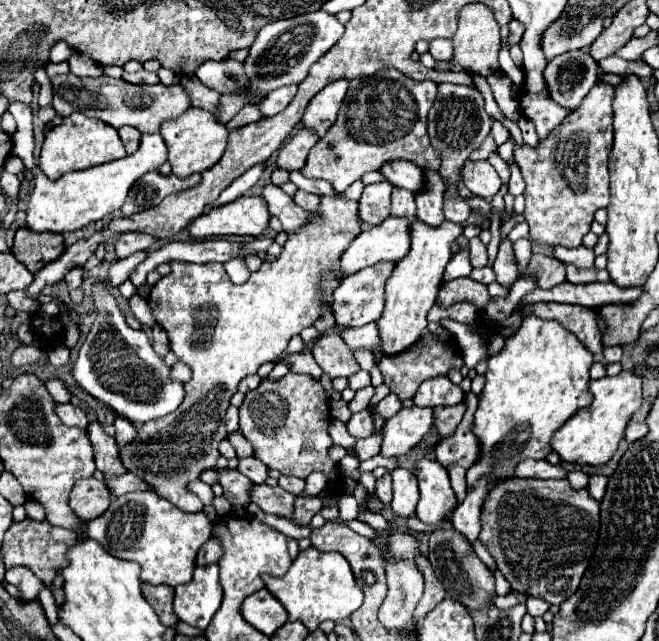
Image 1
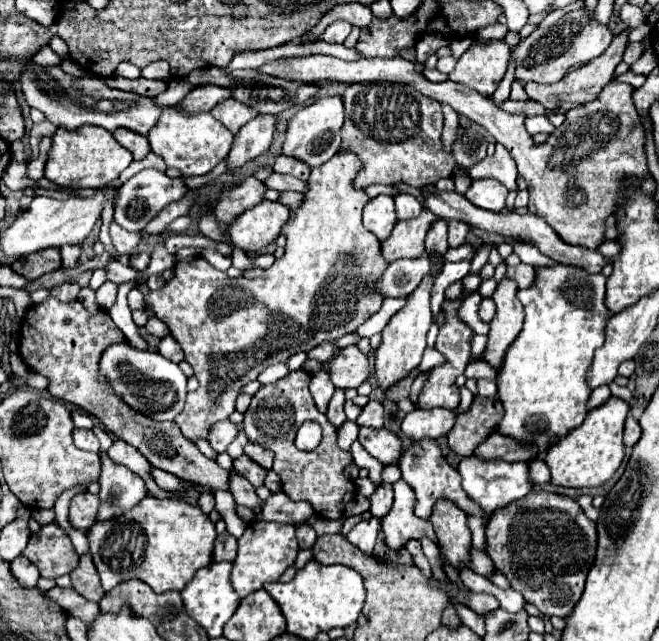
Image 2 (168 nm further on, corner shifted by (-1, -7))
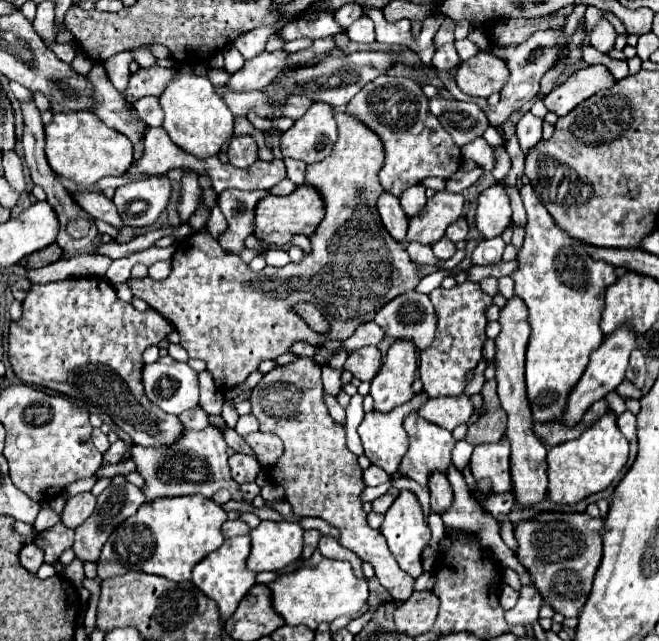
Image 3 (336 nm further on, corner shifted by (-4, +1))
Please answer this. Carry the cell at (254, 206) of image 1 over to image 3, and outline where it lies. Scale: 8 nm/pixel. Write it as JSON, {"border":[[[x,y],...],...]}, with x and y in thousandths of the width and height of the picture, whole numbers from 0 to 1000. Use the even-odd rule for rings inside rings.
{"border":[[[466,284],[451,290],[439,306],[405,303],[387,328],[387,356],[390,356],[387,368],[396,378],[411,384],[436,384],[442,381],[442,371],[448,365],[460,365],[460,368],[475,365],[475,359],[481,359],[481,353],[487,349],[487,340],[493,337],[490,328],[493,324],[487,315],[487,303],[481,303],[481,296],[475,296],[475,290],[469,290]]]}

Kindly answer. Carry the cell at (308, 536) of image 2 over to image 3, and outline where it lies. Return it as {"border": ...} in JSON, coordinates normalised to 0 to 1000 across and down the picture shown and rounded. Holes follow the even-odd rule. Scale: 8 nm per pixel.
{"border":[[[466,827],[466,830],[463,830],[463,855],[460,855],[460,874],[472,871],[472,864],[481,858],[484,839],[487,839],[487,830],[484,830],[484,827]]]}

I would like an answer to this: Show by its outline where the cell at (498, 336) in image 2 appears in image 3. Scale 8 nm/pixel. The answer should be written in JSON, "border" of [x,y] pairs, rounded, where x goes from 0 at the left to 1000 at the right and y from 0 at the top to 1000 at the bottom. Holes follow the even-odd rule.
{"border":[[[781,462],[769,471],[757,493],[760,521],[751,527],[754,552],[754,615],[760,624],[763,640],[772,649],[769,661],[769,683],[775,690],[775,743],[778,743],[778,771],[781,783],[791,793],[809,793],[815,783],[827,777],[830,768],[830,696],[809,677],[809,652],[803,640],[803,624],[797,621],[797,540],[803,534],[803,502],[800,502],[800,480]]]}

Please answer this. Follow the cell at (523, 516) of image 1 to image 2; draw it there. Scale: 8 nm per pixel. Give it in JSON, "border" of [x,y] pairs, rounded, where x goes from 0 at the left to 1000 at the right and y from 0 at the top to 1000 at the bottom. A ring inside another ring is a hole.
{"border":[[[807,764],[807,768],[798,771],[795,777],[780,780],[780,783],[774,783],[771,789],[762,789],[762,793],[756,793],[756,796],[750,796],[750,799],[744,802],[741,817],[737,817],[737,842],[741,842],[741,846],[737,846],[737,861],[741,861],[741,867],[747,871],[753,889],[762,892],[762,895],[774,905],[774,914],[777,914],[783,924],[789,924],[789,927],[798,933],[798,939],[810,942],[825,961],[850,961],[850,964],[856,964],[856,961],[865,958],[865,952],[874,945],[874,939],[880,936],[880,930],[883,930],[883,924],[886,924],[886,905],[889,905],[889,895],[892,895],[895,883],[901,880],[901,867],[904,867],[904,814],[898,814],[898,811],[886,802],[886,796],[880,793],[880,786],[877,786],[871,777],[862,777],[862,774],[856,774],[856,771],[841,771],[841,768],[813,768],[813,764]]]}

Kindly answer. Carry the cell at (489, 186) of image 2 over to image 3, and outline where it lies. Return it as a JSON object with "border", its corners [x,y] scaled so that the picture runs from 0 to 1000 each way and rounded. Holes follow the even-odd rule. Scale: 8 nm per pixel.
{"border":[[[757,287],[745,290],[727,306],[727,321],[721,337],[724,359],[733,365],[736,374],[754,371],[778,349],[775,334],[778,331],[772,321],[769,300]]]}

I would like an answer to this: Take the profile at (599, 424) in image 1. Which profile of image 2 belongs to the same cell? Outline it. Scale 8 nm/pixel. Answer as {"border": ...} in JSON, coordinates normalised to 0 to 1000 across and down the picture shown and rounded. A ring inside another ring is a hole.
{"border":[[[926,618],[914,633],[895,640],[883,665],[865,671],[853,686],[847,686],[829,708],[829,724],[838,736],[838,752],[850,758],[910,758],[929,746],[947,715],[944,674],[947,658],[956,643],[956,627]]]}

